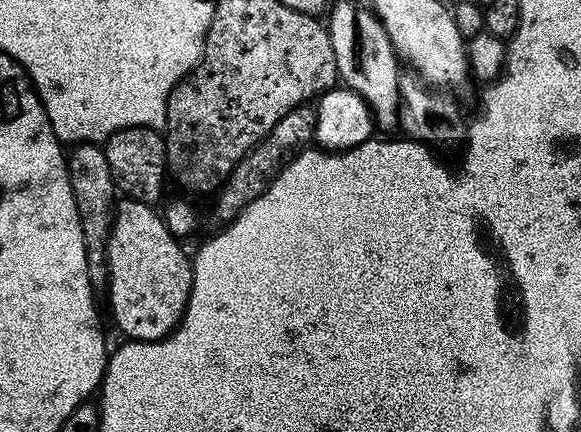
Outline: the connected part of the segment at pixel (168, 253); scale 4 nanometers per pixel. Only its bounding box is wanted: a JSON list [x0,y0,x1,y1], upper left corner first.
[105,199,193,341]

